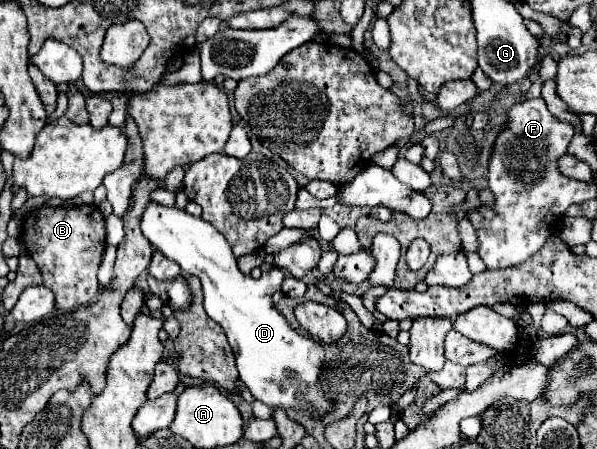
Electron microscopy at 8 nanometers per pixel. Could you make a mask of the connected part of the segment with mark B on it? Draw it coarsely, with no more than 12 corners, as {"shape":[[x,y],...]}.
{"shape":[[97,205],[43,207],[21,237],[55,307],[97,299]]}

